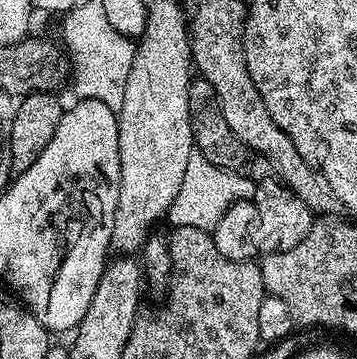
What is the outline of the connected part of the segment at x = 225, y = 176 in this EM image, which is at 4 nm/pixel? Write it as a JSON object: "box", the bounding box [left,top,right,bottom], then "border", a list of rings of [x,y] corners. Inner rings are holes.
{"box":[167,153,257,231],"border":[[[194,153],[187,161],[187,170],[183,172],[183,185],[179,185],[179,194],[171,205],[167,216],[168,222],[173,227],[194,227],[209,231],[235,205],[235,201],[252,199],[257,192],[257,183],[250,176],[241,174],[236,169],[230,169],[220,163],[207,161],[207,157]]]}

